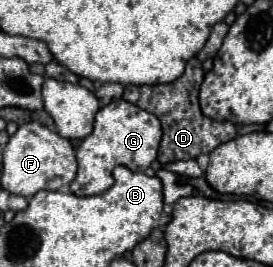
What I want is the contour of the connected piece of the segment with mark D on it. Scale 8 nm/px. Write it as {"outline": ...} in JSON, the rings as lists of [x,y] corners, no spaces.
{"outline":[[[193,57],[191,61],[187,61],[185,73],[173,83],[167,83],[167,85],[127,85],[125,87],[125,95],[123,95],[125,101],[129,101],[149,113],[155,113],[161,121],[163,139],[161,139],[159,155],[157,155],[157,161],[161,165],[171,163],[171,161],[179,161],[179,159],[195,159],[201,153],[211,153],[215,147],[235,139],[235,135],[237,135],[233,123],[229,123],[229,121],[219,123],[219,121],[213,121],[201,113],[197,93],[203,83],[203,75],[205,75],[205,71],[201,67],[201,61]]]}

